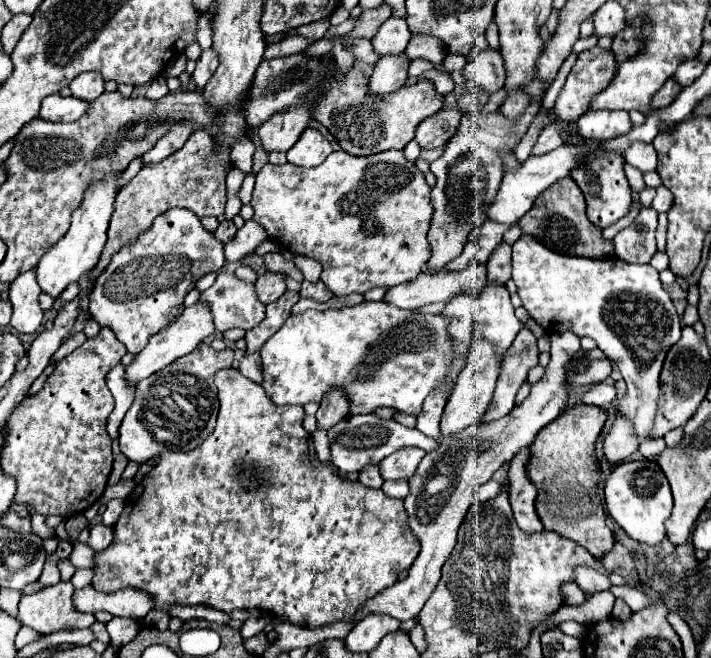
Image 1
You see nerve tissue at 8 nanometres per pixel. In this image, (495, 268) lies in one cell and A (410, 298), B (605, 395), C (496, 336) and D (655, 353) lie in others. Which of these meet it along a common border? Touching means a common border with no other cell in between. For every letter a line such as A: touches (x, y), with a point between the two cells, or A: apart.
A: touches (486, 273)
B: apart
C: touches (496, 283)
D: touches (511, 261)

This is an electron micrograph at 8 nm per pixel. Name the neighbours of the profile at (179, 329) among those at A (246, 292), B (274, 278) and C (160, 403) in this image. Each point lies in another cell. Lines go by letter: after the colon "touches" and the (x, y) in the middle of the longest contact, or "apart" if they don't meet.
A: touches (210, 313)
B: apart
C: touches (170, 363)

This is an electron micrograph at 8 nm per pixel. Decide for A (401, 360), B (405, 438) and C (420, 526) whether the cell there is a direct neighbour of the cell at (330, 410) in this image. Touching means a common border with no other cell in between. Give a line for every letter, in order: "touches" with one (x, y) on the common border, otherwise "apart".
A: touches (342, 394)
B: touches (337, 422)
C: apart

